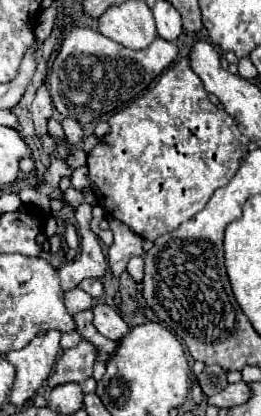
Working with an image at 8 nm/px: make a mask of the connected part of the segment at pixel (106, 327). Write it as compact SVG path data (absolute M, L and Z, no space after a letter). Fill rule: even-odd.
M97 304L93 308L93 314L95 314L95 328L109 340L115 340L119 342L127 332L129 332L129 326L127 322L121 318L119 310L115 306L109 306L109 304Z

